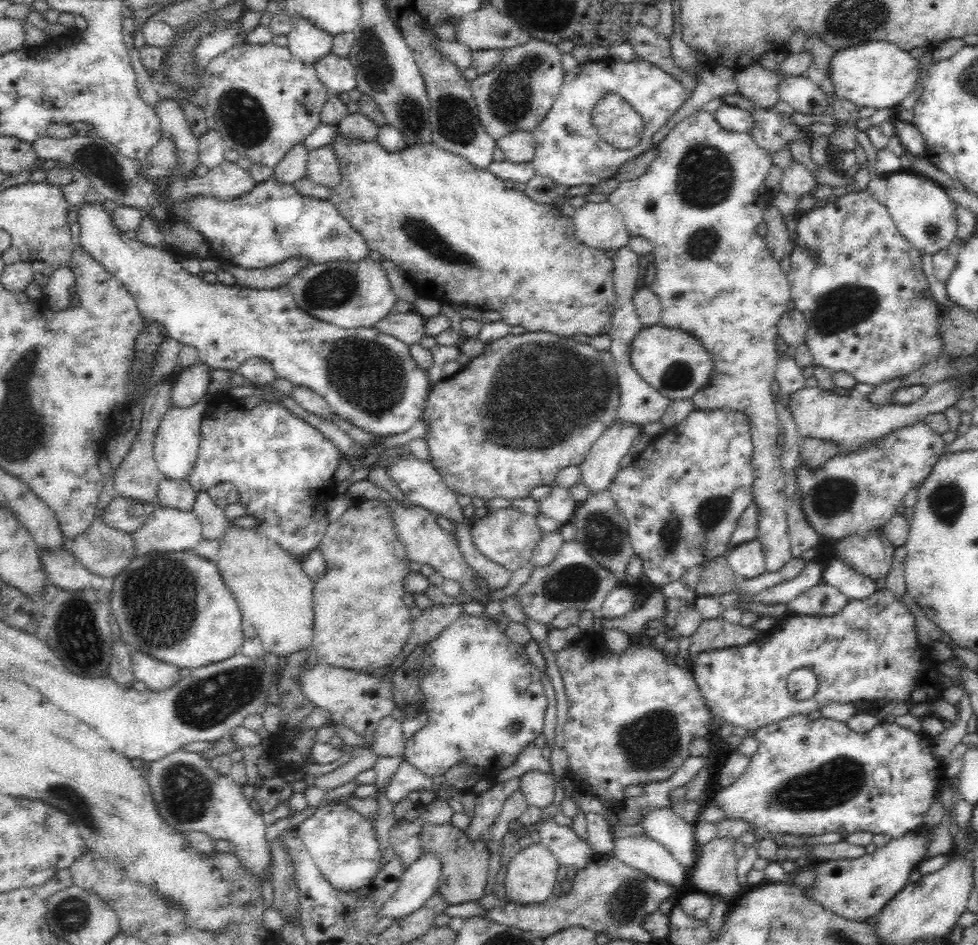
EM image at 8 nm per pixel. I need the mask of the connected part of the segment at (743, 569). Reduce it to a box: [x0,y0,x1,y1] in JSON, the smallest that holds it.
[726,539,766,578]

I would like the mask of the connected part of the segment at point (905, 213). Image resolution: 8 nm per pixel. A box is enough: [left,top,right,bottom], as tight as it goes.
[884,170,958,254]

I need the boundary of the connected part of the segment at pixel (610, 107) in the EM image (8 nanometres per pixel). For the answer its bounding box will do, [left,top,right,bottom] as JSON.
[591,93,645,150]

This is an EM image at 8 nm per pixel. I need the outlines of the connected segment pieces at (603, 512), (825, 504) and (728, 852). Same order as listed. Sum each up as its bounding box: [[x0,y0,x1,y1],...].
[[569,488,634,582],[796,421,944,541],[688,838,743,903]]

